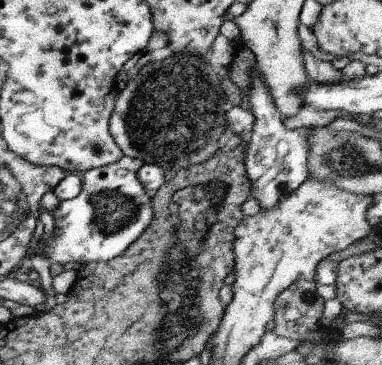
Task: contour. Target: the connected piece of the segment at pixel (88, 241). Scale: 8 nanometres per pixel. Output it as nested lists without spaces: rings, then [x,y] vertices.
[[[124,154],[110,165],[81,174],[80,193],[74,199],[59,201],[51,212],[54,233],[50,239],[40,240],[35,255],[44,255],[50,263],[63,267],[66,263],[103,265],[108,259],[122,255],[152,221],[150,198],[136,177],[141,165],[140,159]]]

